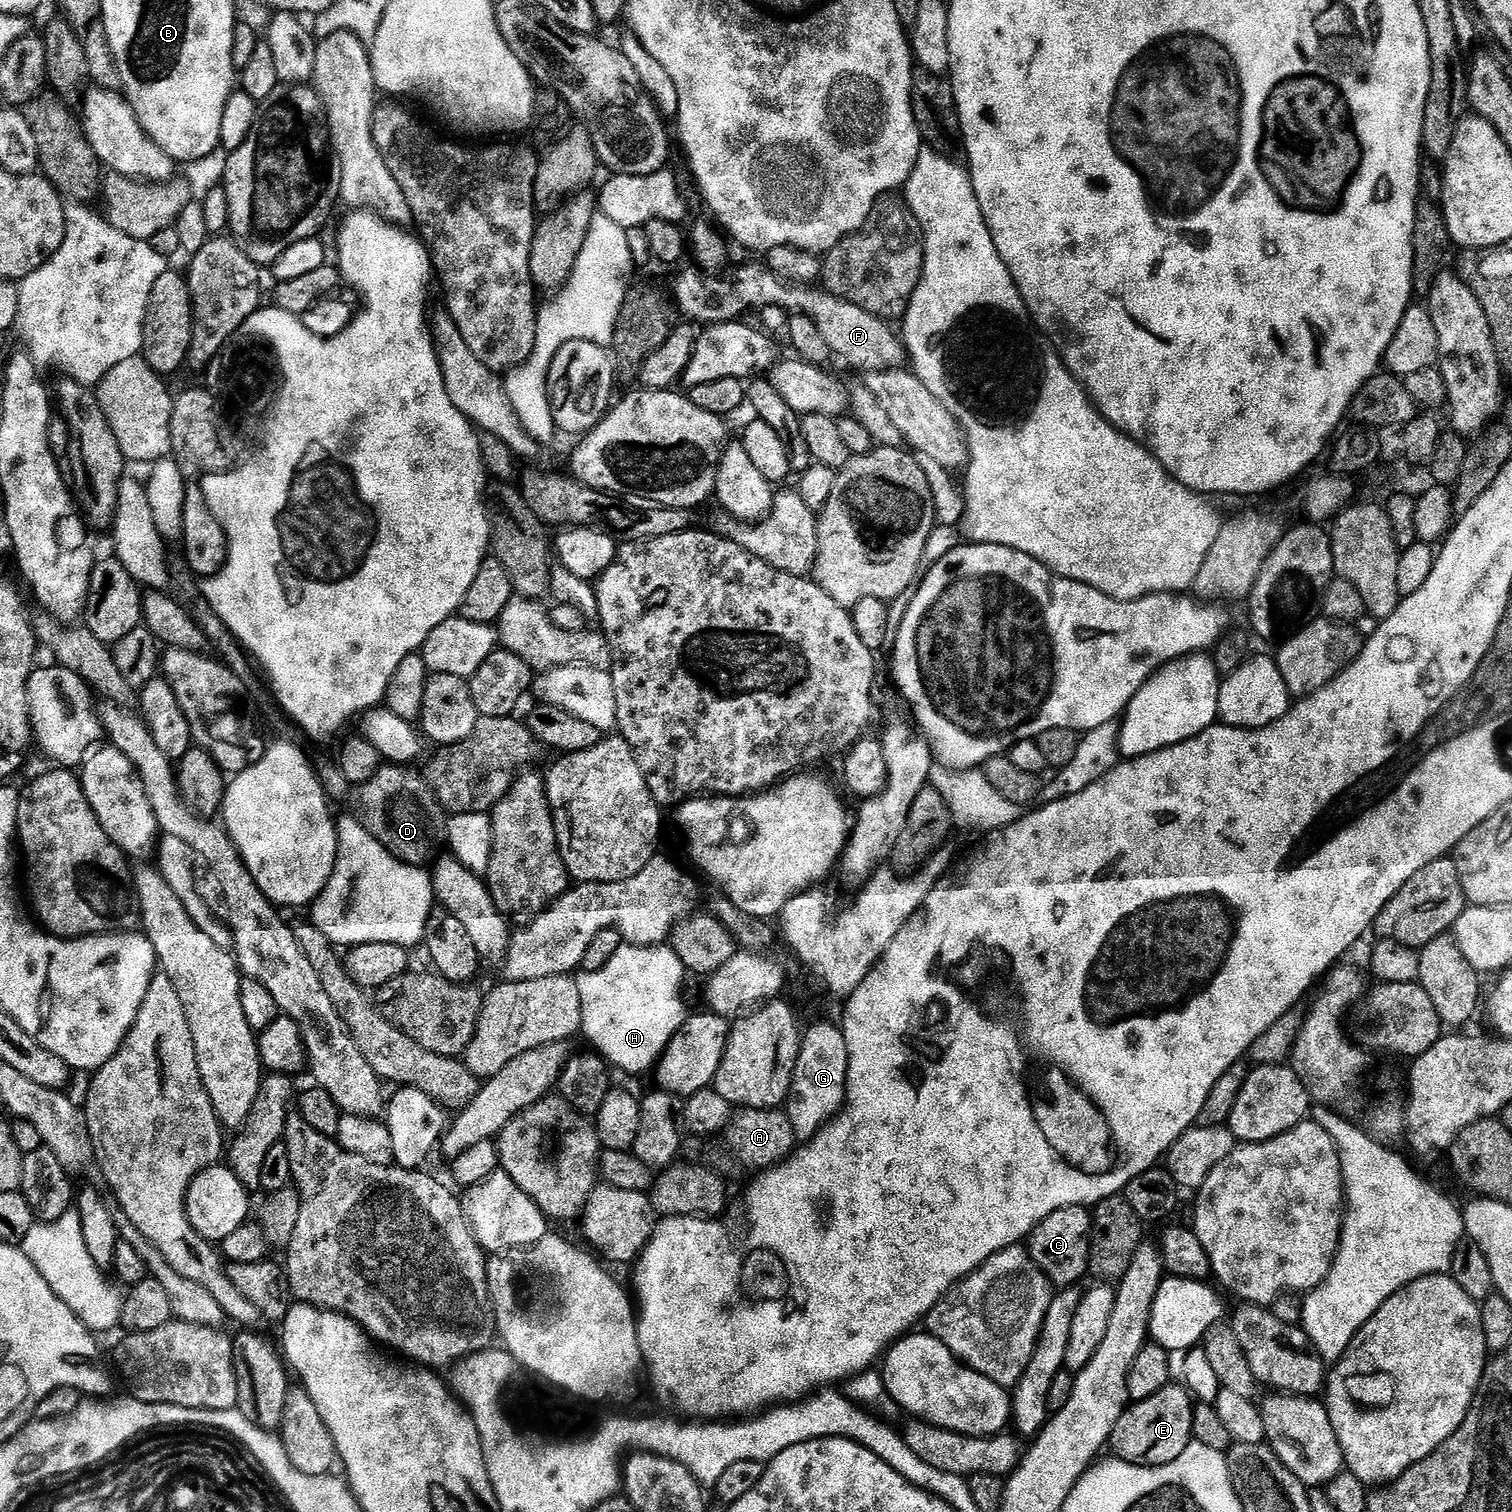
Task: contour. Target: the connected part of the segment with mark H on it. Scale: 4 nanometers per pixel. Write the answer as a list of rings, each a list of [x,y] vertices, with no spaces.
[[[626,942],[618,950],[618,954],[614,954],[614,958],[610,958],[610,962],[602,966],[602,970],[581,971],[575,977],[578,995],[582,997],[582,1036],[592,1043],[589,1045],[599,1052],[613,1069],[651,1073],[660,1063],[660,1057],[664,1055],[686,1019],[684,977],[684,966],[672,947],[640,948]]]

